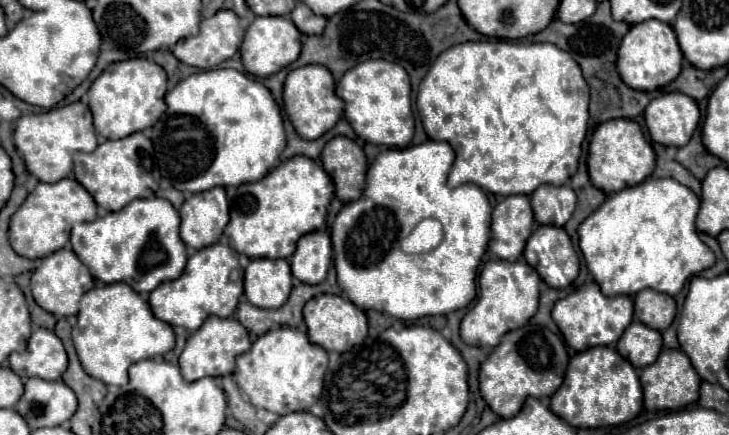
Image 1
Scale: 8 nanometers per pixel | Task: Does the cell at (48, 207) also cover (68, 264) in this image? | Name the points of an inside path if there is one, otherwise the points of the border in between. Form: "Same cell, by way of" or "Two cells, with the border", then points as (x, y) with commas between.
Two cells, with the border (42, 259), (52, 254), (52, 252), (56, 252), (56, 250), (61, 250), (63, 247), (68, 245)

